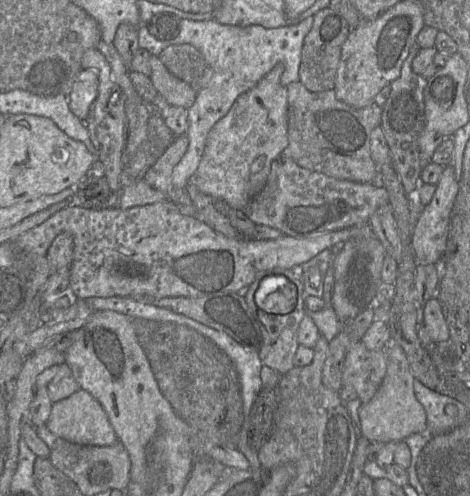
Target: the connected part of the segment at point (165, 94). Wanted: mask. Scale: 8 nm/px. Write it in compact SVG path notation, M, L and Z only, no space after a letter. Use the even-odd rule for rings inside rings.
M151 55L149 58L151 74L149 76L154 88L171 106L189 109L195 102L196 91L188 83L174 76L160 58Z

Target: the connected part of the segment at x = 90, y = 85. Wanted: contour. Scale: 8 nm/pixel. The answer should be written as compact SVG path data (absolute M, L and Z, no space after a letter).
M94 69L82 70L68 95L71 112L85 122L89 109L98 95L99 78Z

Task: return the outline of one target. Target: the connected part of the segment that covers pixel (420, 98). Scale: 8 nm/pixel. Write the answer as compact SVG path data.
M415 43L405 59L400 76L390 83L389 98L382 106L381 127L392 157L392 164L397 171L405 193L411 199L420 185L422 170L418 140L425 125L424 89L427 84L421 74L412 70L412 62L421 48Z

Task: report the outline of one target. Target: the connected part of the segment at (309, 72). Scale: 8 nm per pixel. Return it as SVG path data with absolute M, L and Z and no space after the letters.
M330 6L317 11L313 15L313 25L305 36L301 63L299 68L299 81L311 92L334 90L341 50L350 33L346 19Z

